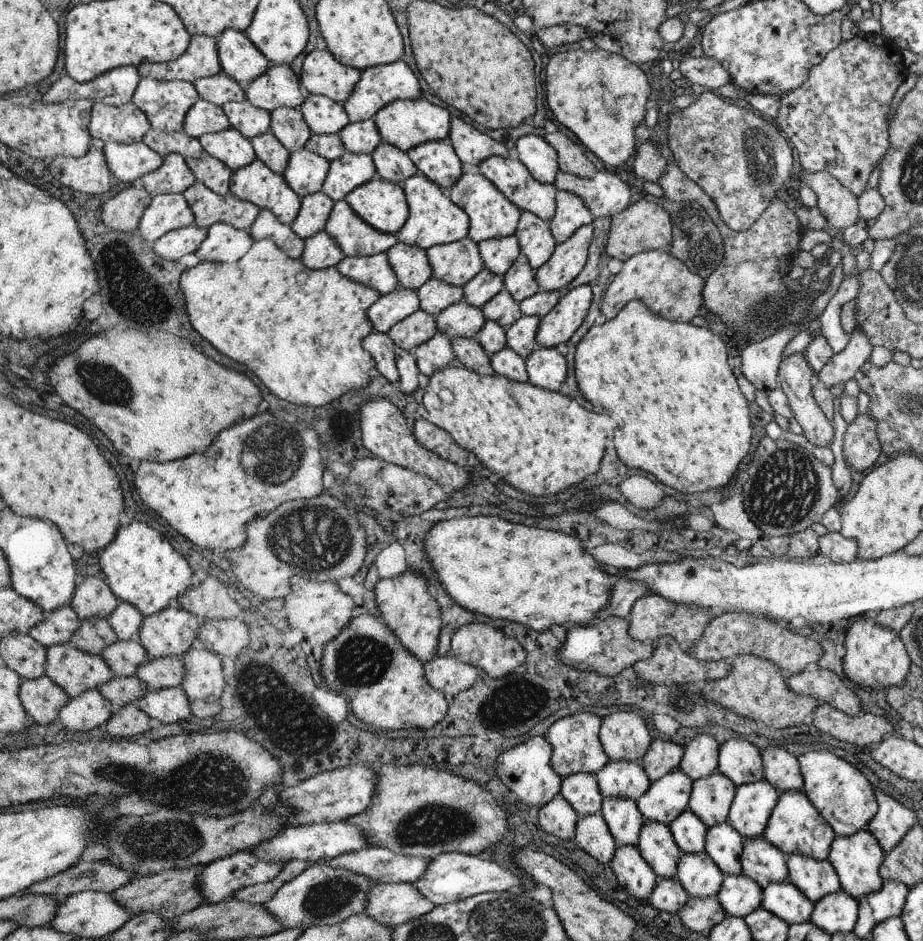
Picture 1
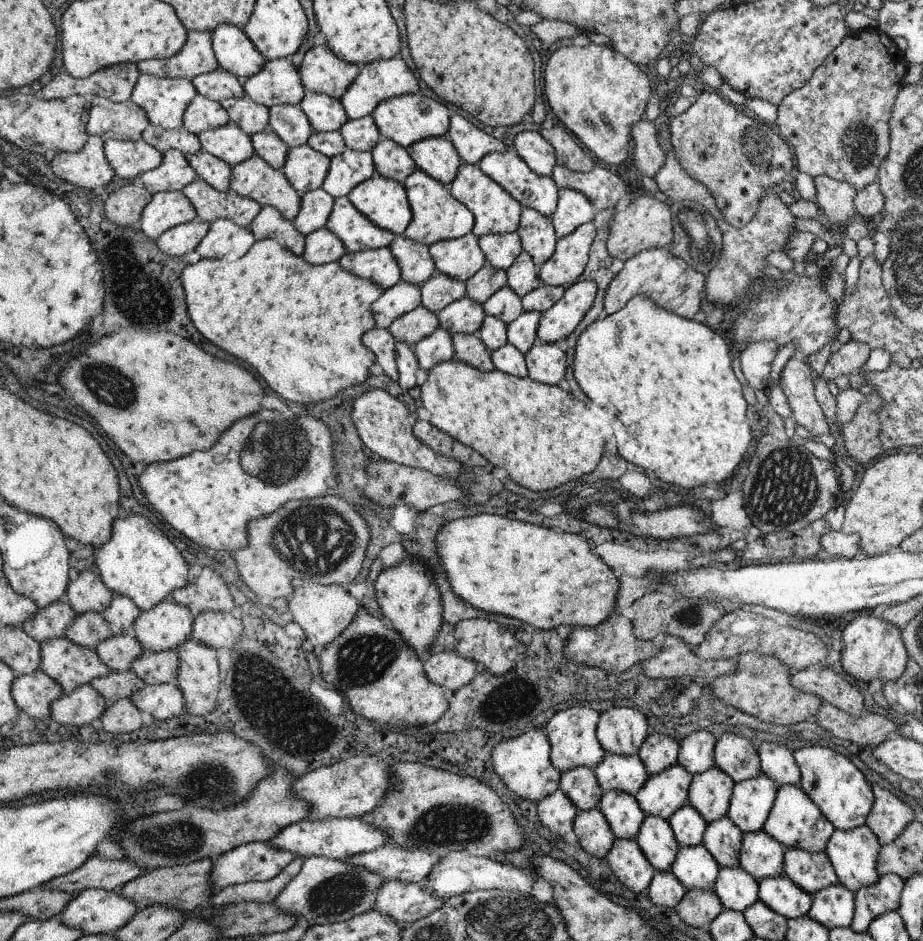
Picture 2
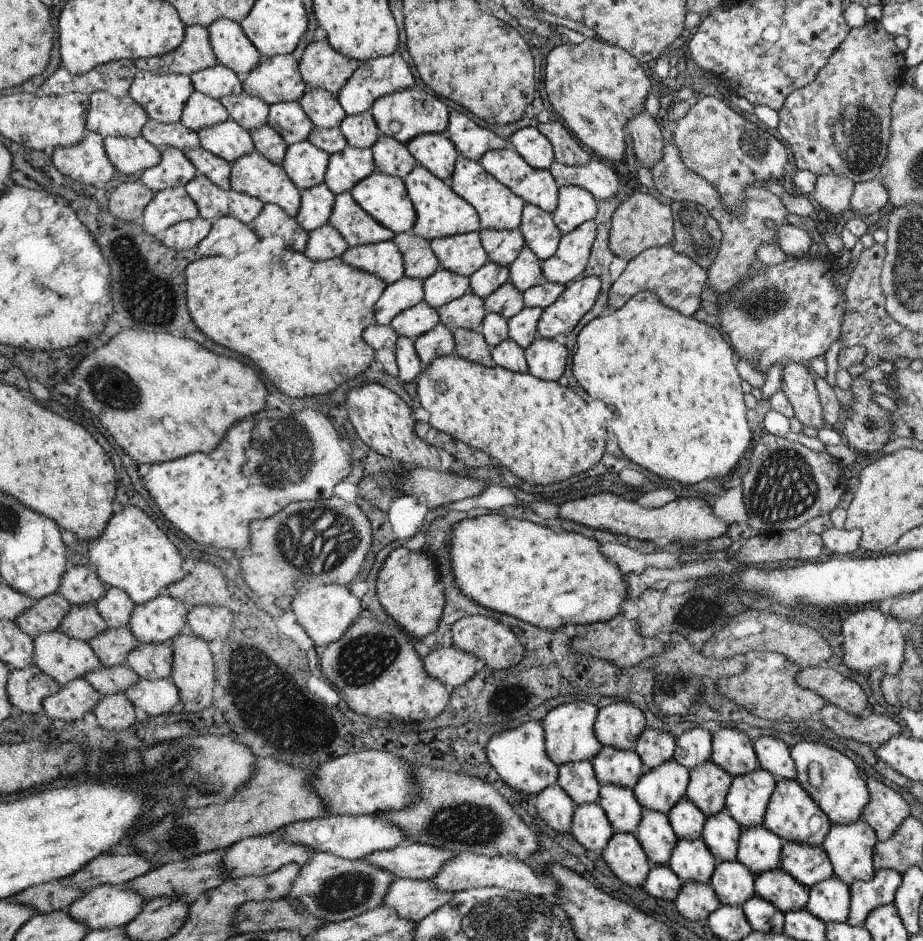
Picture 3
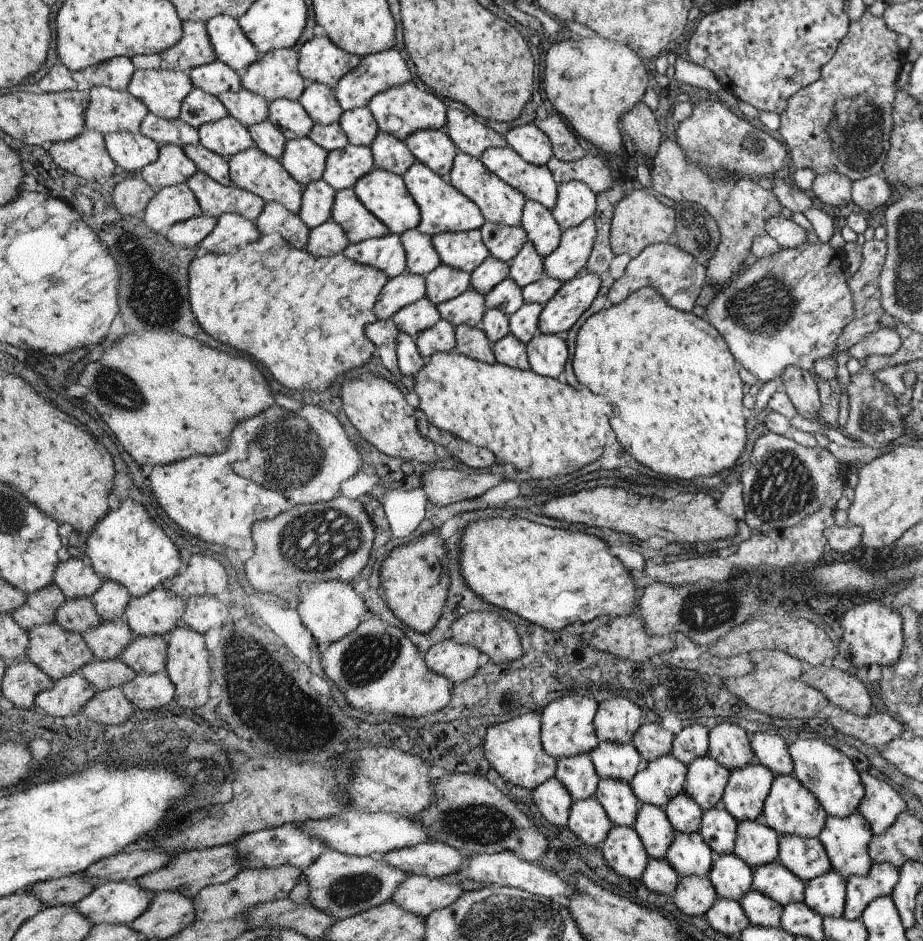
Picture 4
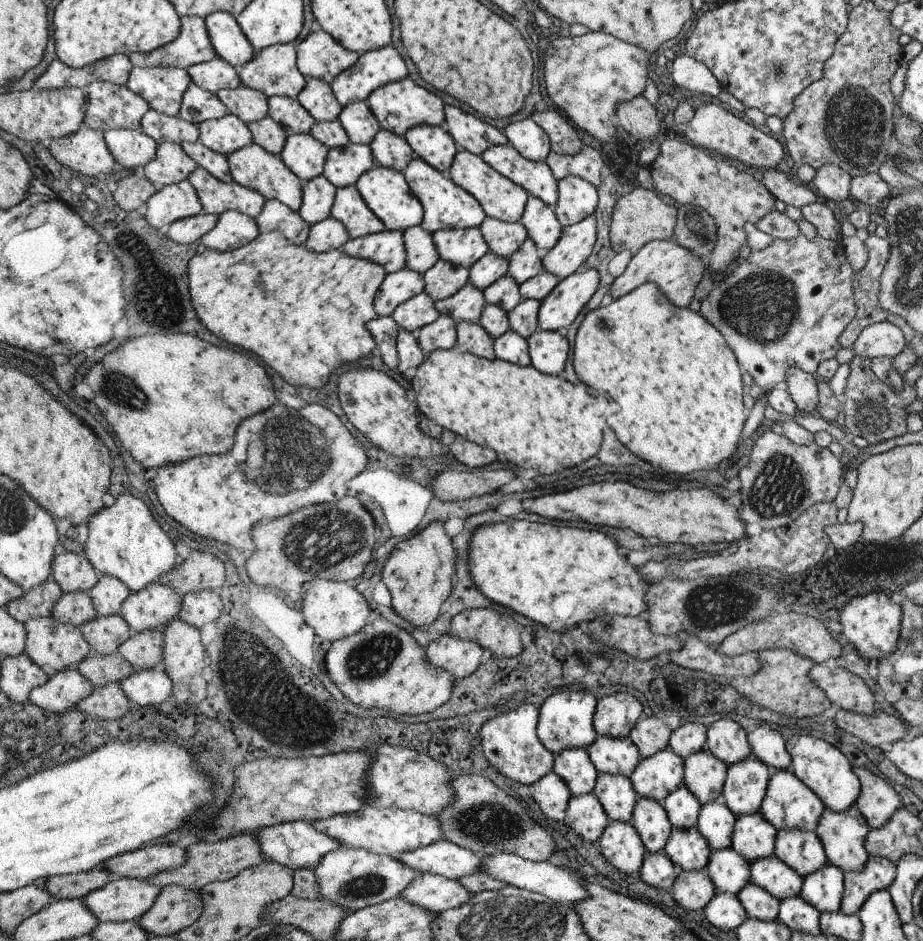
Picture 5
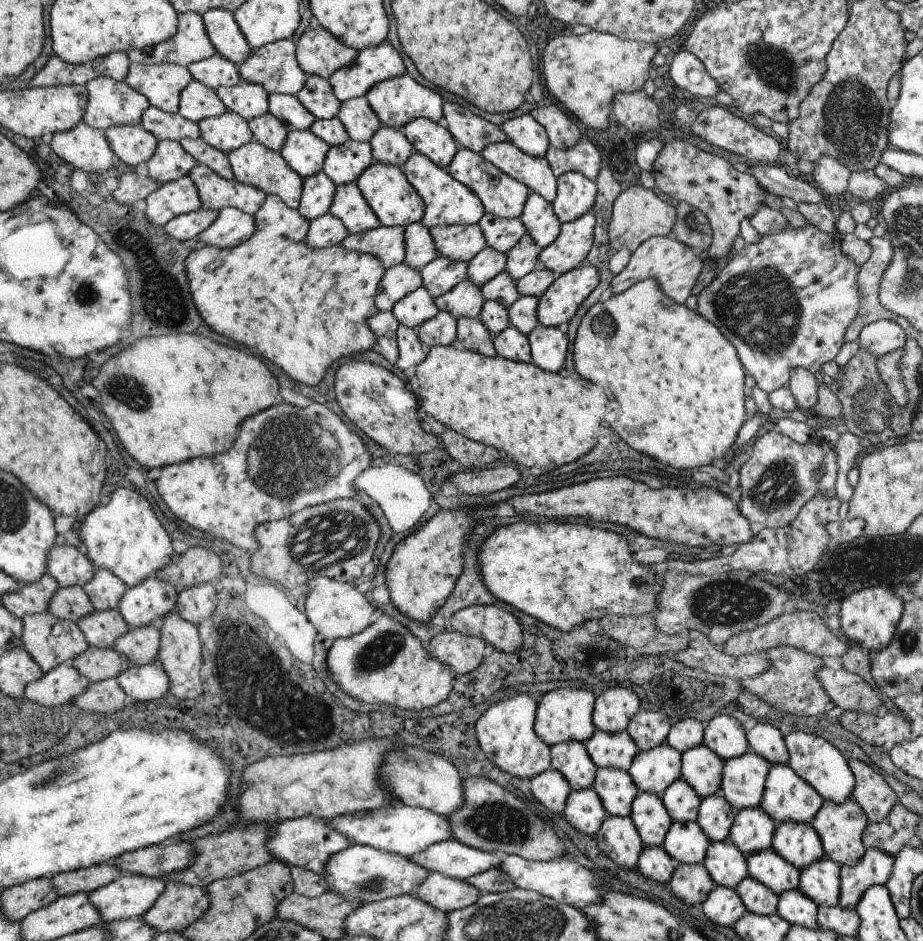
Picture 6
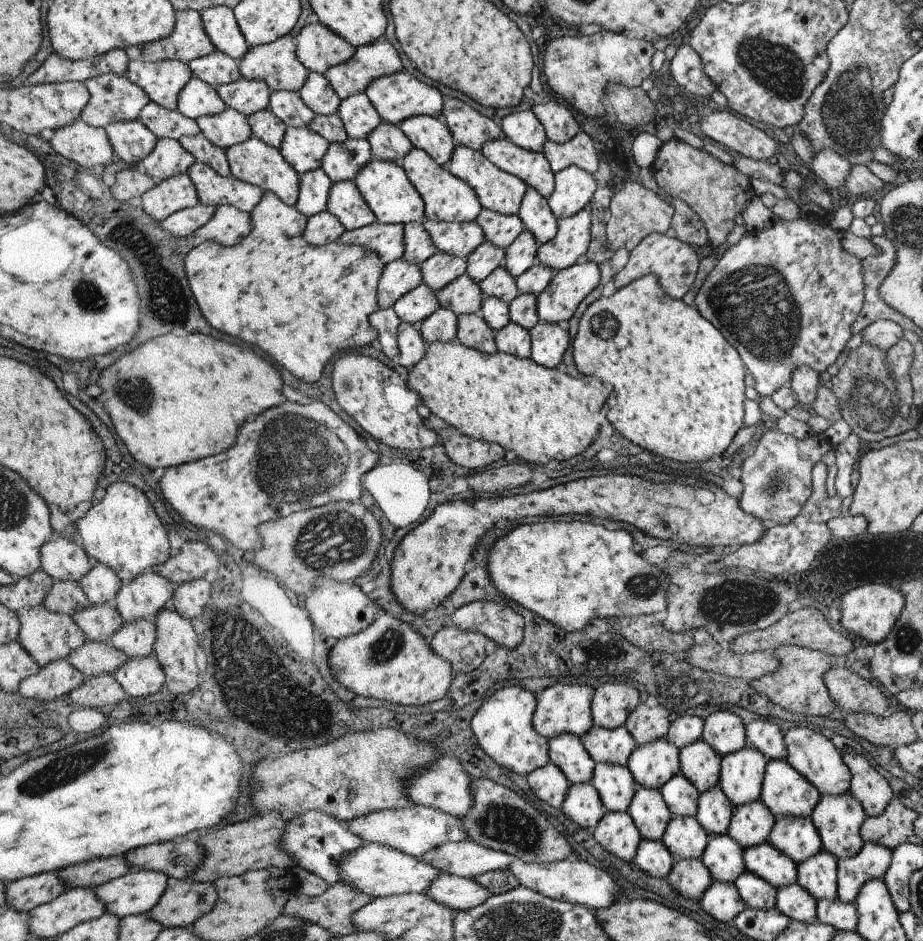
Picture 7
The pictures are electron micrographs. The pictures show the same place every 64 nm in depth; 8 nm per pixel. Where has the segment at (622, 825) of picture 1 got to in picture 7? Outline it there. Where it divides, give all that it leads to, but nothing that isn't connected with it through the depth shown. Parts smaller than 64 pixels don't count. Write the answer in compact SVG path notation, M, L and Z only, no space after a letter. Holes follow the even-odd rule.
M595 764L589 782L597 788L607 812L625 812L637 792L637 782L627 766Z

